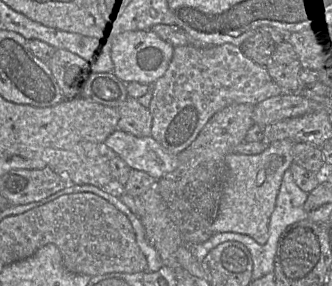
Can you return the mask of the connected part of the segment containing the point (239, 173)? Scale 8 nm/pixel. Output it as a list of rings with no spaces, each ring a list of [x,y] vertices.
[[[278,140],[256,155],[231,153],[226,156],[226,180],[219,211],[212,230],[215,233],[234,232],[254,239],[258,244],[268,240],[268,225],[275,208],[283,174],[293,163],[294,142]]]

